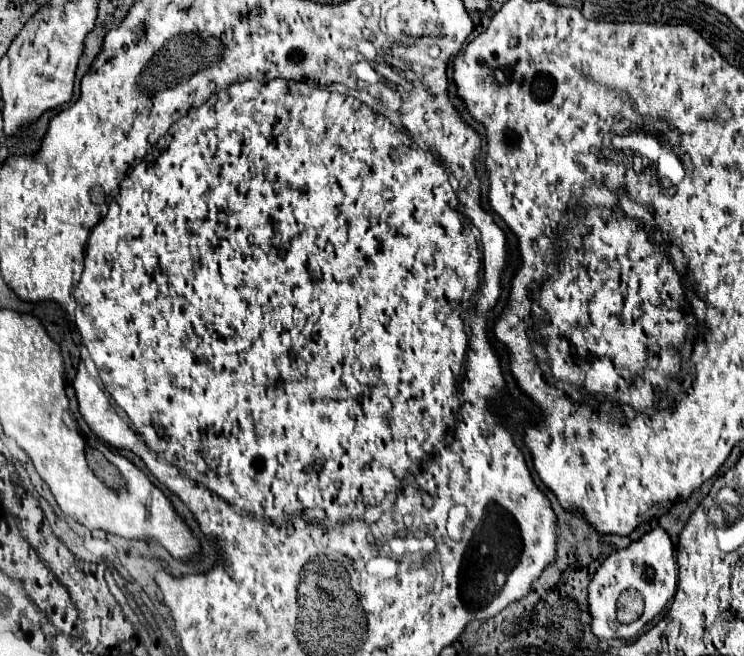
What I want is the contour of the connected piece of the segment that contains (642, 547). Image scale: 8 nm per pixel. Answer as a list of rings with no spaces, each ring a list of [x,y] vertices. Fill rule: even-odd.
[[[657,527],[645,533],[639,541],[631,543],[627,549],[615,551],[613,555],[609,555],[607,561],[603,561],[603,565],[597,569],[595,577],[591,579],[591,585],[589,585],[589,607],[593,615],[591,629],[599,639],[623,637],[621,635],[623,625],[617,623],[615,611],[617,611],[617,597],[629,587],[635,587],[637,591],[647,593],[645,605],[649,613],[645,613],[645,625],[669,605],[671,597],[675,597],[675,589],[677,589],[675,547],[671,543],[671,537],[663,529]]]

